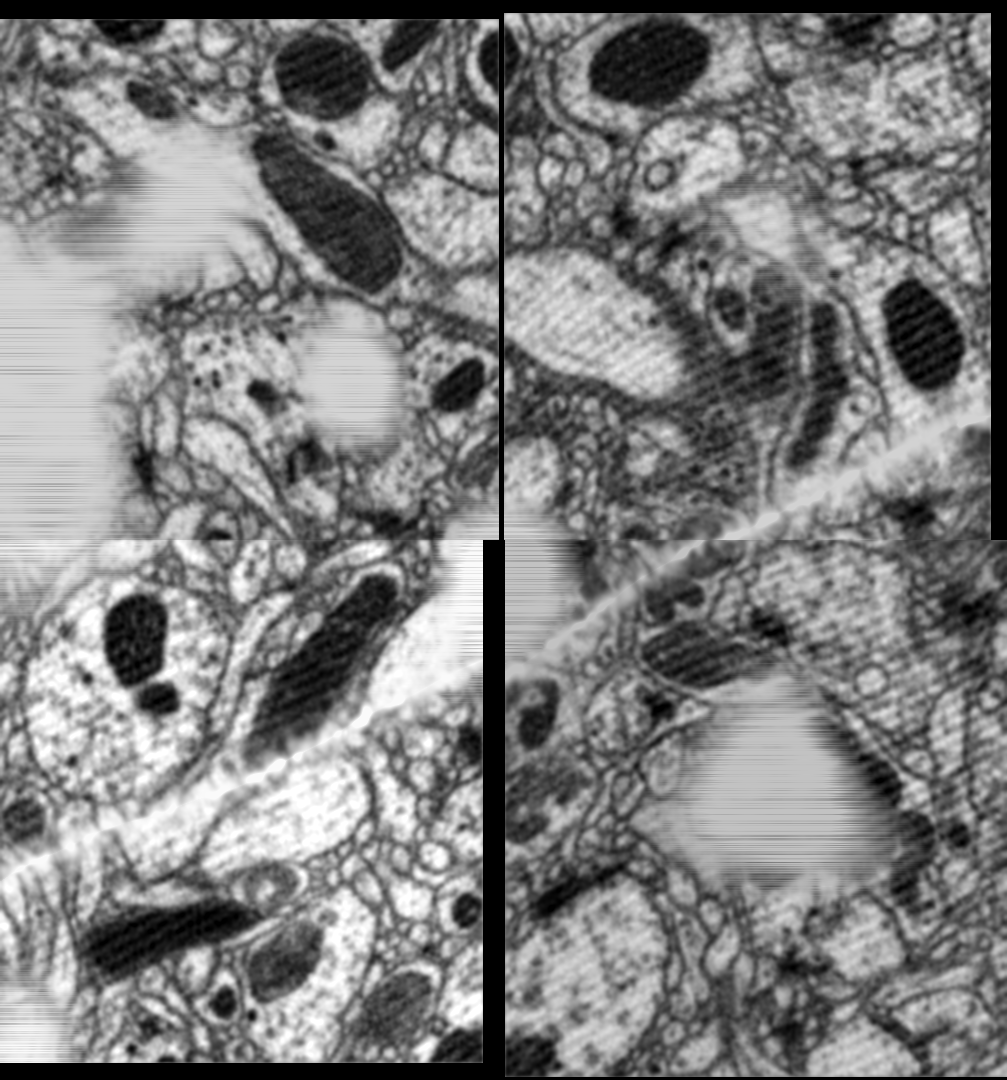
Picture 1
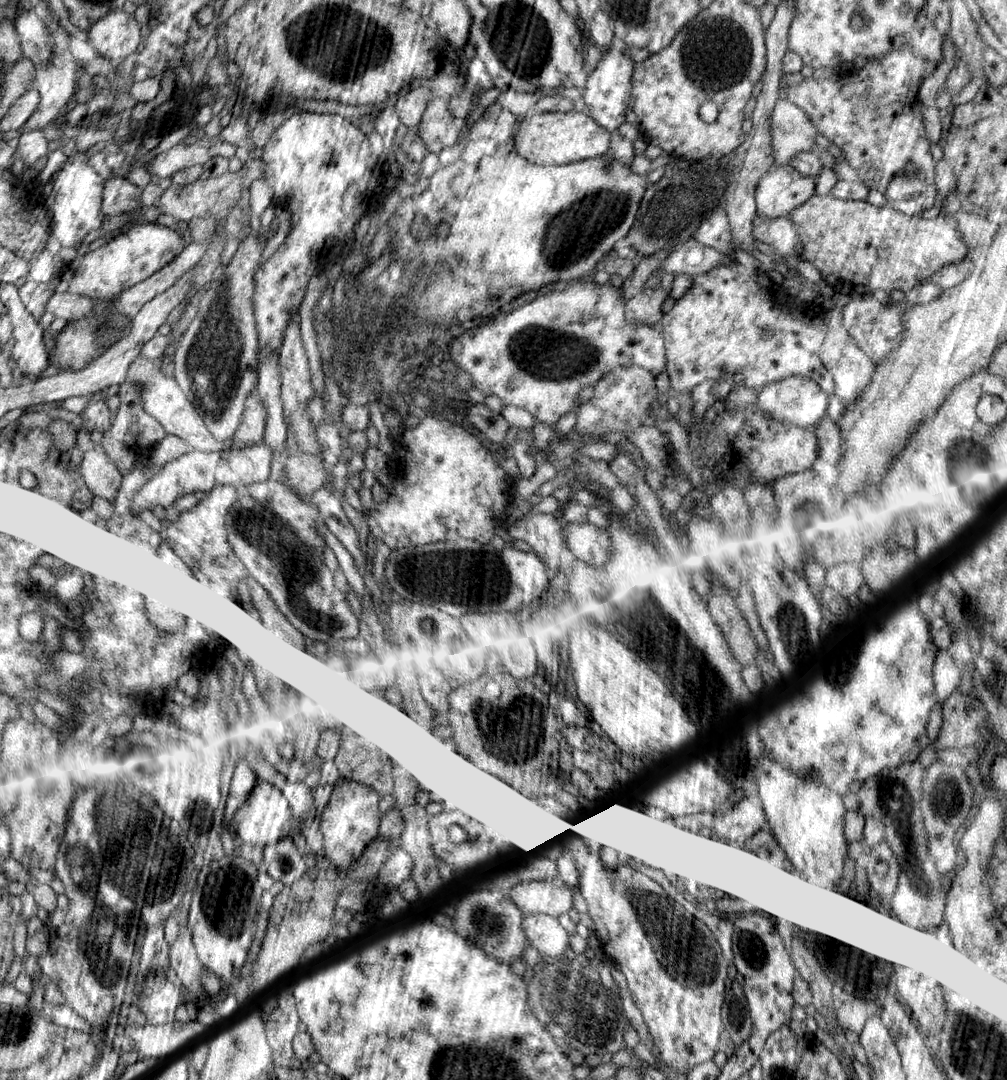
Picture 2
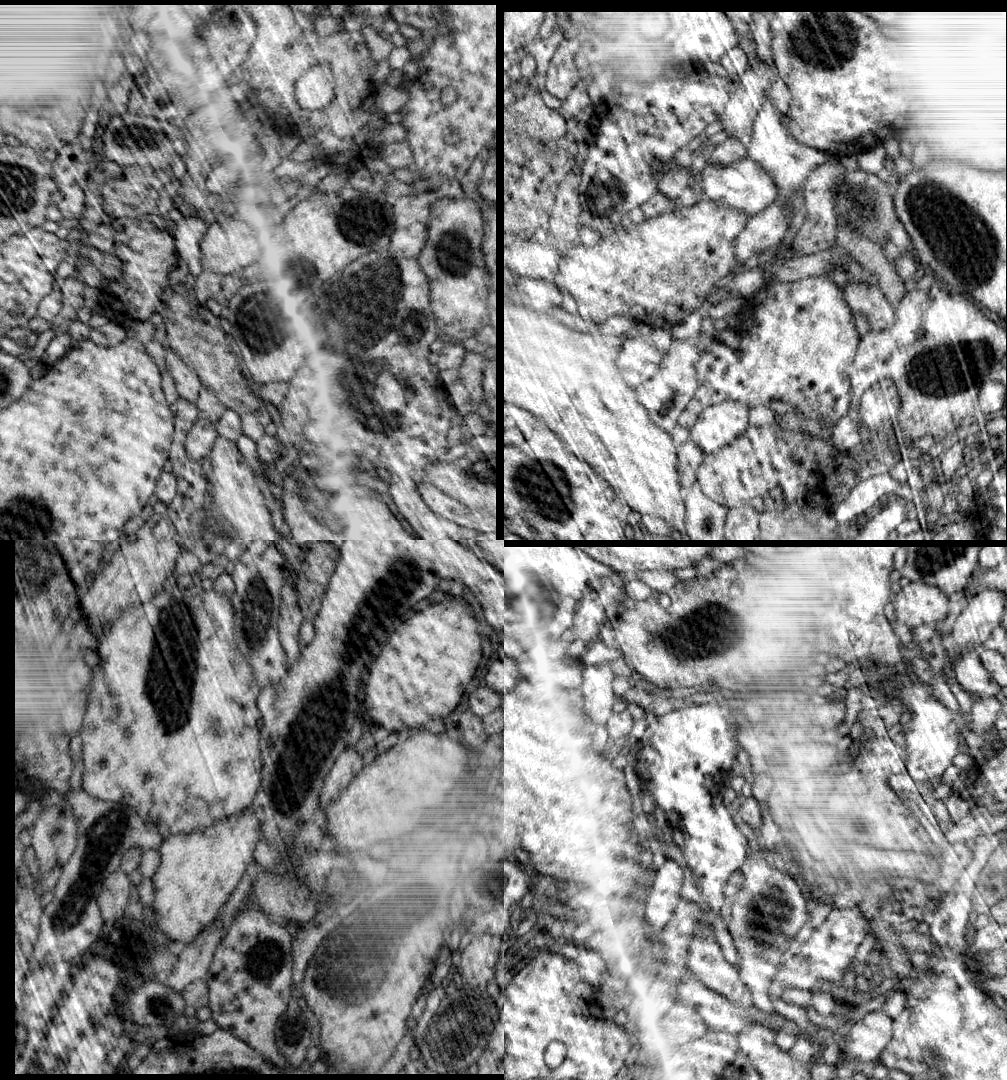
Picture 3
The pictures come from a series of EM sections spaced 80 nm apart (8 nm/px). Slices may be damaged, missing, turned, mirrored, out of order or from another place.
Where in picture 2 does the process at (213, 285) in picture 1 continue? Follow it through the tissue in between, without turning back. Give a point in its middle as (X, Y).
(778, 232)

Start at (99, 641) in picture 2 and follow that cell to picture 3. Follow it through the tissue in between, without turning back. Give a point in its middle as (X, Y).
(285, 48)

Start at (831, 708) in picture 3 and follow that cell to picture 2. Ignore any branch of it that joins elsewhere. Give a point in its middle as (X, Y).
(201, 152)

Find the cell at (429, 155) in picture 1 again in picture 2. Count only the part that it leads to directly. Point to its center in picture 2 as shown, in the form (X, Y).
(609, 91)

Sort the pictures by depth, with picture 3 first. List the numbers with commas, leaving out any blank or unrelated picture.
3, 2, 1

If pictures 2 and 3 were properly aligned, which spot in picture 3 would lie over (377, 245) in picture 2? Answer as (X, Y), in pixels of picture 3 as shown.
(627, 812)

